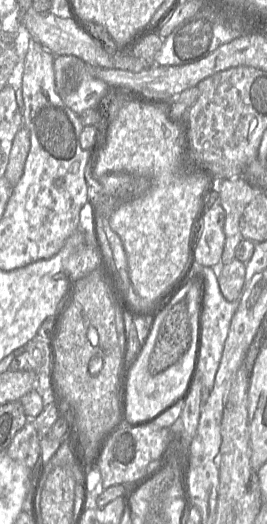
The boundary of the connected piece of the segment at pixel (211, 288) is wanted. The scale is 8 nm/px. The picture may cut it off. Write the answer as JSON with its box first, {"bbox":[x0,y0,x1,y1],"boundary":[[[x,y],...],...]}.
{"bbox":[194,263,239,392],"boundary":[[[198,263],[194,267],[201,271],[204,280],[204,298],[200,315],[201,341],[196,376],[201,384],[211,392],[214,387],[216,373],[219,369],[231,321],[239,306],[239,299],[229,302],[224,298],[218,282],[220,273],[213,272],[211,267],[202,266]]]}

